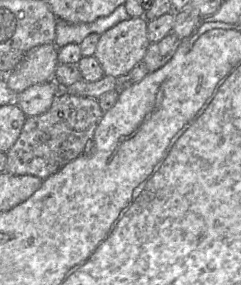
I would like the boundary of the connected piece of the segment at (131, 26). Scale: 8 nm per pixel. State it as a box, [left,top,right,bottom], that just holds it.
[94,17,150,76]

